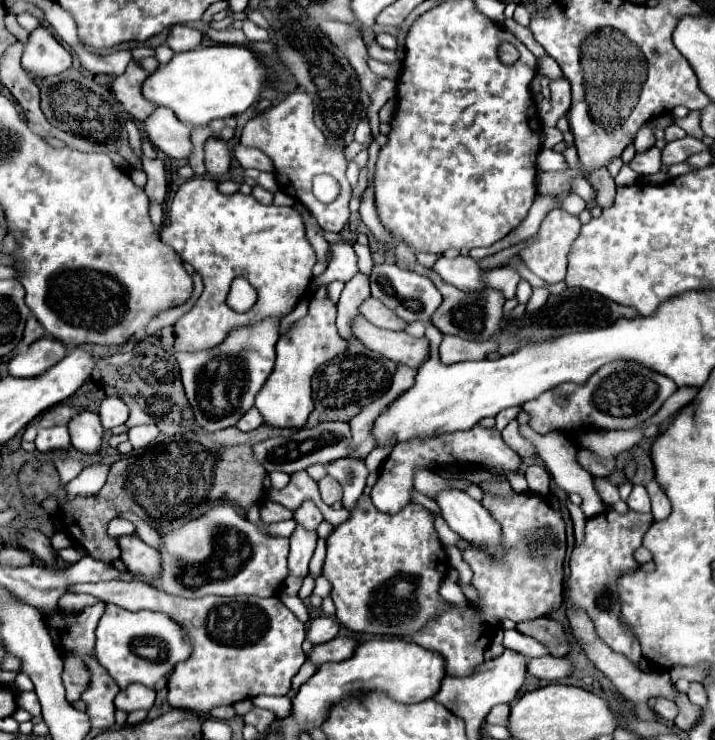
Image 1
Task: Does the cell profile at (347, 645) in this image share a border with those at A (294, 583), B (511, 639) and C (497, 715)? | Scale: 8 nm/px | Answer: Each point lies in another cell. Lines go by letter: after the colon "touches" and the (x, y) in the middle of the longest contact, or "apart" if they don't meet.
A: apart
B: apart
C: apart

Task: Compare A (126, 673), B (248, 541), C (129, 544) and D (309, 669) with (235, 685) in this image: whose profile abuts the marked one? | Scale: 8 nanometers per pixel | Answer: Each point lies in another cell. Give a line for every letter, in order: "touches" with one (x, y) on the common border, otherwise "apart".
A: touches (168, 617)
B: touches (210, 594)
C: touches (142, 580)
D: touches (294, 675)

